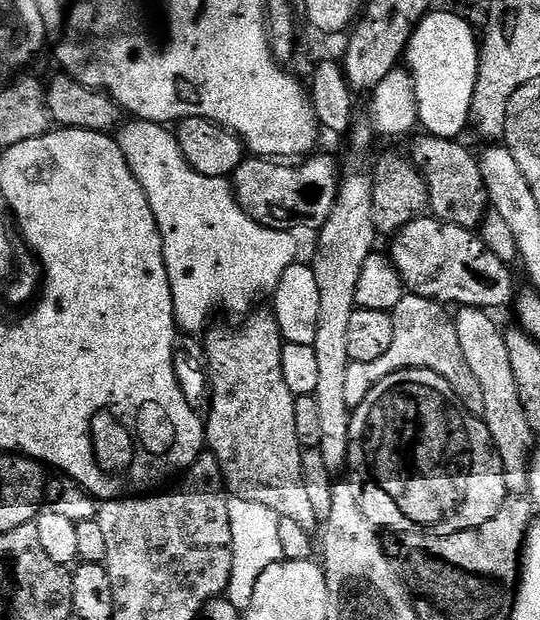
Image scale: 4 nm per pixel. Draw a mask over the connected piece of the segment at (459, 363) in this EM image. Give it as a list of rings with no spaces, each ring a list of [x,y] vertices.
[[[406,293],[405,299],[391,311],[395,324],[395,340],[391,340],[391,348],[387,348],[379,360],[371,360],[371,364],[350,362],[347,384],[343,384],[347,404],[356,408],[367,396],[367,392],[379,384],[379,380],[391,376],[396,370],[430,370],[451,384],[457,394],[457,401],[468,414],[483,415],[483,388],[479,380],[475,380],[467,364],[467,356],[463,356],[463,348],[459,348],[457,324],[448,312],[440,302]]]

